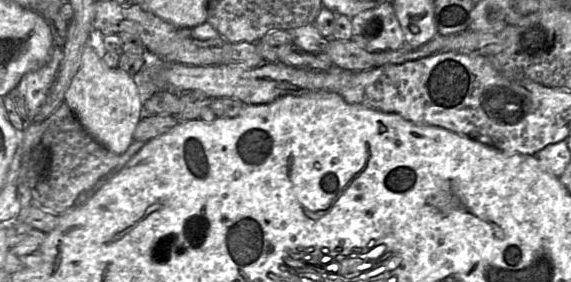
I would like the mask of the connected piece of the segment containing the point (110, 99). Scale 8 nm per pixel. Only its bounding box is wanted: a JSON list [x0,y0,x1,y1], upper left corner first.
[65,44,143,155]

